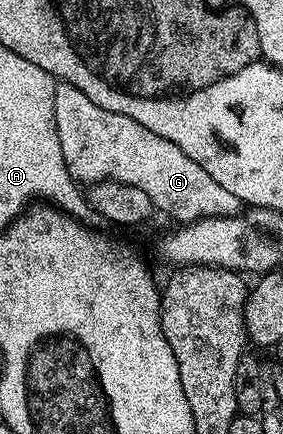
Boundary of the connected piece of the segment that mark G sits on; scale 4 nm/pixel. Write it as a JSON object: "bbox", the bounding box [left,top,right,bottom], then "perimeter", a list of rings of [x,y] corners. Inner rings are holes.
{"bbox":[53,81,241,224],"perimeter":[[[62,81],[54,88],[53,110],[65,166],[75,181],[91,184],[112,180],[136,186],[152,199],[159,213],[168,214],[180,224],[204,217],[234,216],[241,211],[241,201],[220,186],[198,162],[130,115],[104,110],[82,91]]]}

